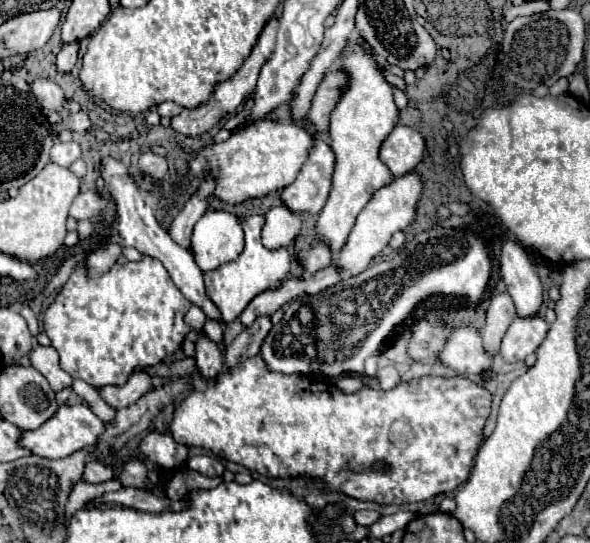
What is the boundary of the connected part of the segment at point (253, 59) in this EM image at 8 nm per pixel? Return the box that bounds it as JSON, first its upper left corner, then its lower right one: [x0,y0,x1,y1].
[170,19,278,137]

